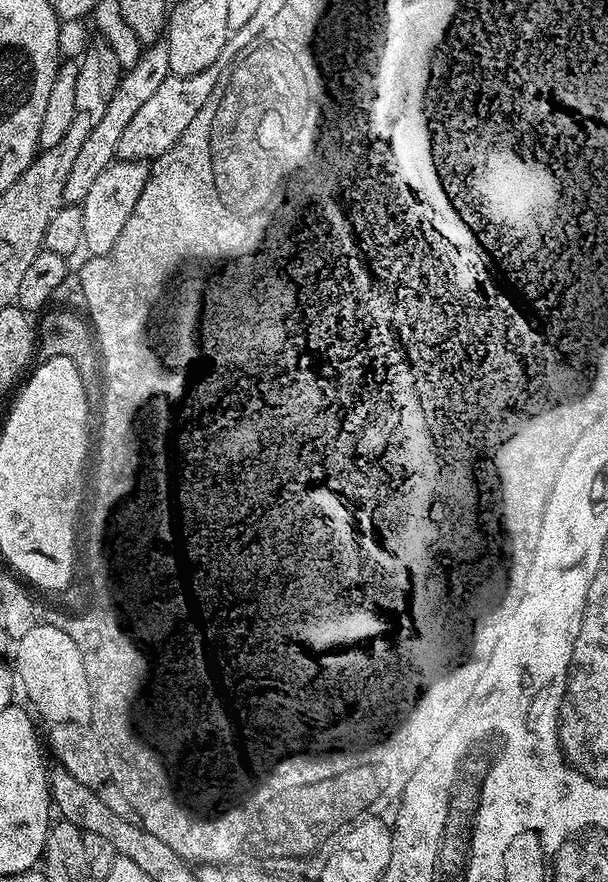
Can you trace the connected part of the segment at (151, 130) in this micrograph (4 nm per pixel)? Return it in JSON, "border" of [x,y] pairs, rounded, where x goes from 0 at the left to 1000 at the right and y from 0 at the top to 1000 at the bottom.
{"border":[[[347,77],[313,86],[280,84],[245,115],[227,125],[227,129],[220,129],[214,143],[207,143],[207,149],[194,161],[192,178],[204,184],[255,184],[262,177],[278,172],[319,138],[319,134],[326,134],[329,126],[344,121],[357,103],[359,86],[354,82]]]}

